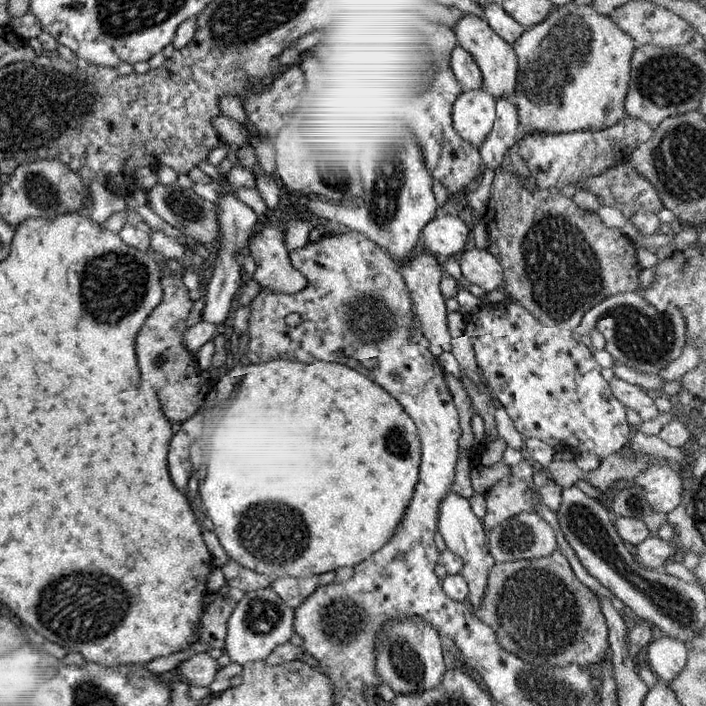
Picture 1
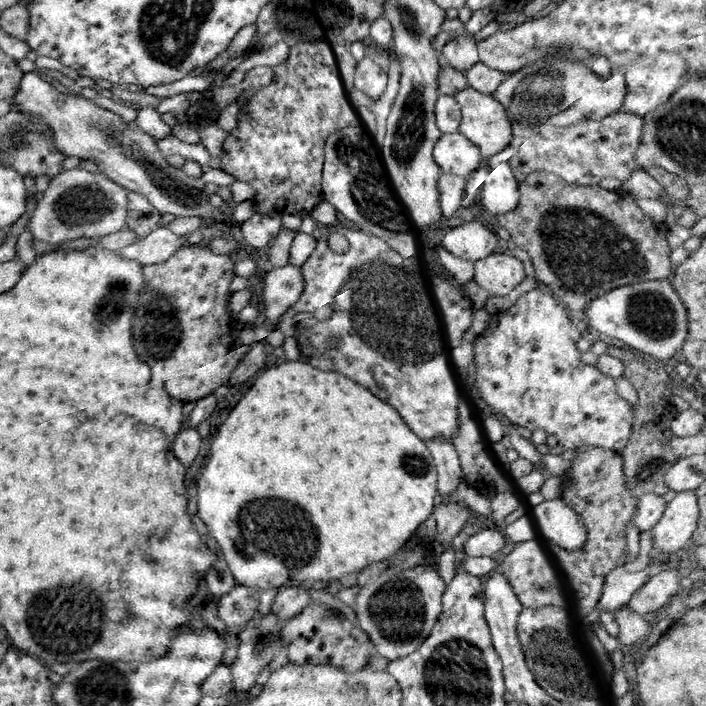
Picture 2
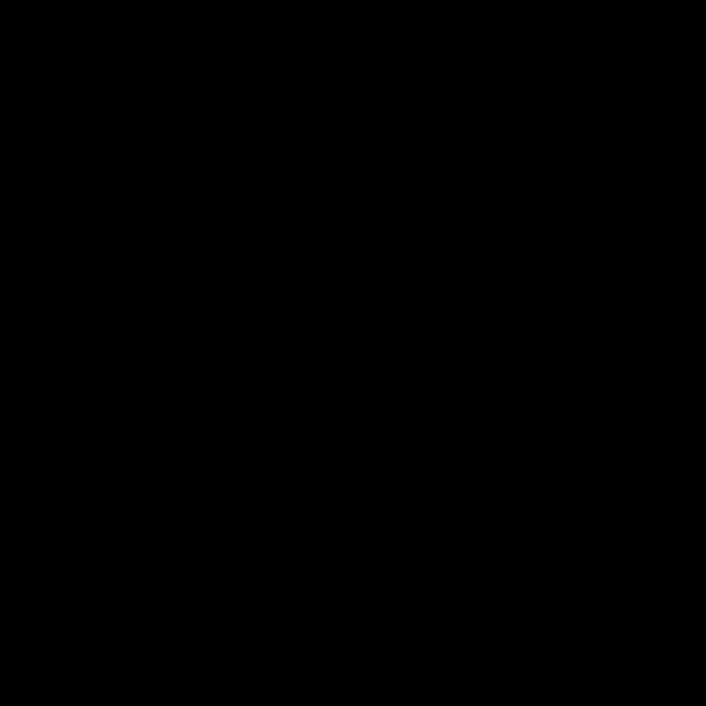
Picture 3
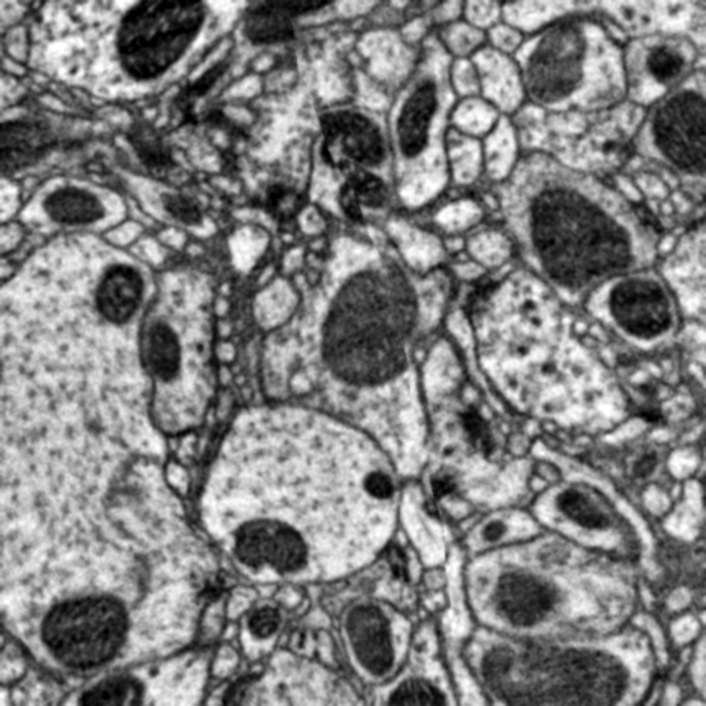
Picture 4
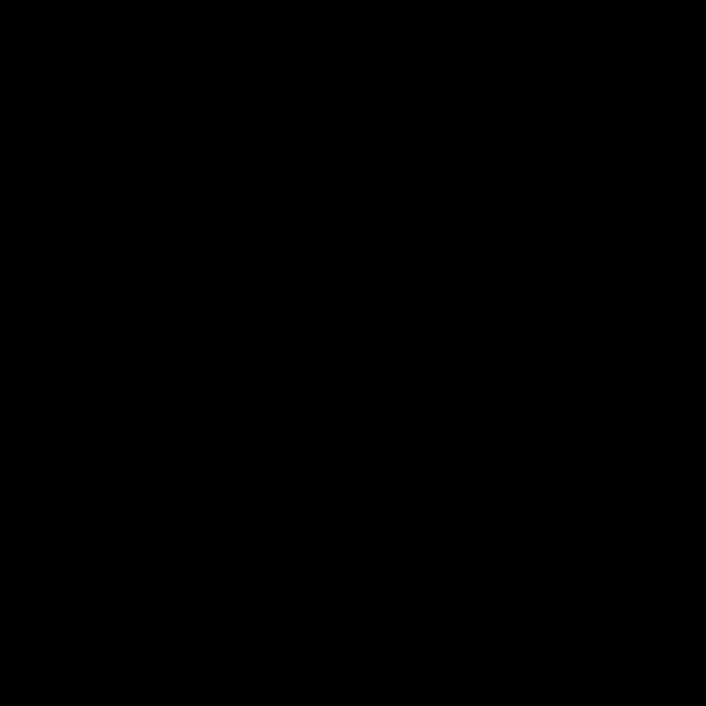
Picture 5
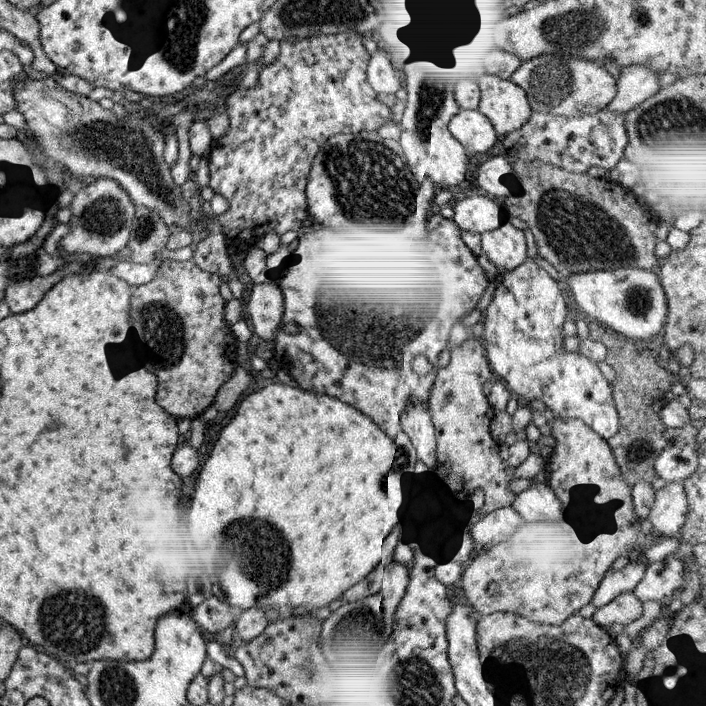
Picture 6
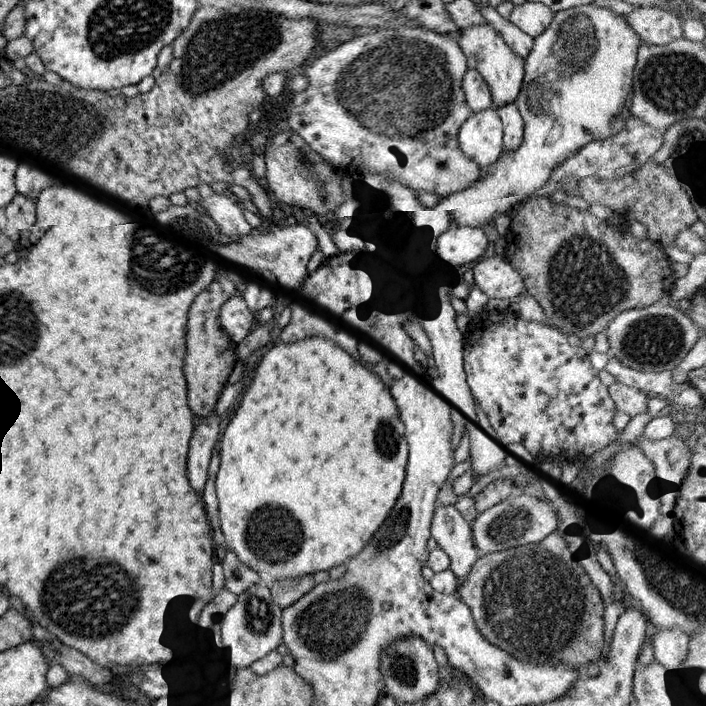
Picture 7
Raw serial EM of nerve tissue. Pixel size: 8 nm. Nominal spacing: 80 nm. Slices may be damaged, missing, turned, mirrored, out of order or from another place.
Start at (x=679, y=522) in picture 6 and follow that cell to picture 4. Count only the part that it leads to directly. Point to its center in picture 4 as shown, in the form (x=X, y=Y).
(x=685, y=522)

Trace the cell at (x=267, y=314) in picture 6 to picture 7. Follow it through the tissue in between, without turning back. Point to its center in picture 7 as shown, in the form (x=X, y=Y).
(x=285, y=252)

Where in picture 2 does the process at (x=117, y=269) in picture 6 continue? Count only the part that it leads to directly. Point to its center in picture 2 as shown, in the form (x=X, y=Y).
(x=153, y=250)

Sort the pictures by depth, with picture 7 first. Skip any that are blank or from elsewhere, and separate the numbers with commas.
7, 1, 4, 2, 6

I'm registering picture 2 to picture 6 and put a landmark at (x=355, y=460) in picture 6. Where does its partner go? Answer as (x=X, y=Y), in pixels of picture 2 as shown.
(x=373, y=447)

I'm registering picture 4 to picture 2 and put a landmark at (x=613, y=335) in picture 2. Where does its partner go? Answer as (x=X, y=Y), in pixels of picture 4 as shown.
(x=605, y=322)

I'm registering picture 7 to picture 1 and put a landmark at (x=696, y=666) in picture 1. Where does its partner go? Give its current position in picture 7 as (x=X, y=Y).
(x=701, y=648)

